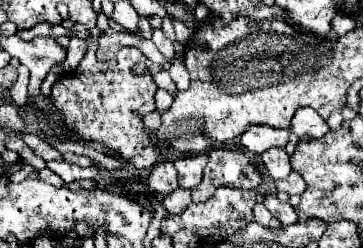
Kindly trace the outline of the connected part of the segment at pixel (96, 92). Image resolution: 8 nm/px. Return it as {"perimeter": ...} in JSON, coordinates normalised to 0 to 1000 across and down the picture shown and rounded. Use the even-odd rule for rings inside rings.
{"perimeter":[[[262,169],[245,177],[234,234],[218,250],[212,306],[174,298],[168,323],[146,347],[146,403],[157,435],[174,452],[179,492],[196,524],[223,540],[234,565],[267,565],[284,589],[328,613],[350,653],[372,677],[410,677],[438,613],[416,581],[405,516],[394,500],[394,468],[427,444],[427,363],[416,298],[438,266],[416,258],[399,218],[377,194],[333,194],[328,218],[300,250],[267,250],[262,234]],[[394,250],[405,266],[399,298],[372,298],[366,266]]]}

